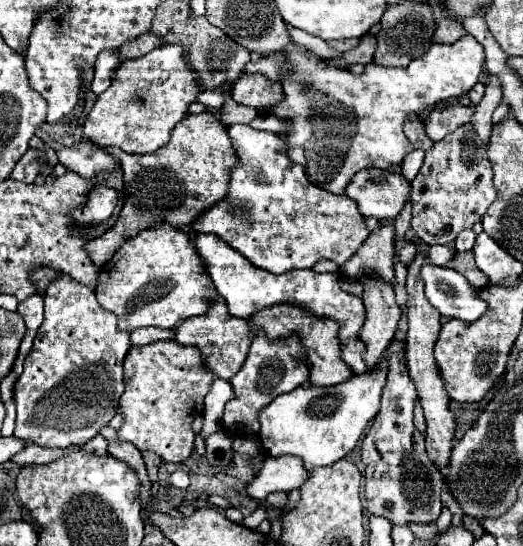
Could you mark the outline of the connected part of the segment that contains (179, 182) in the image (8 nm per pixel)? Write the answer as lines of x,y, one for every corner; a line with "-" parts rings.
212,111
186,115
174,127
168,145
150,155
126,155
116,147
110,147
108,151
118,157
124,167
126,203
116,225
104,235
86,243
86,251
96,267
102,267
124,241
138,235
142,229
150,229
162,223
170,223
174,227
190,225
200,213
204,213
226,195
226,173
236,165
236,153
232,149
226,127

